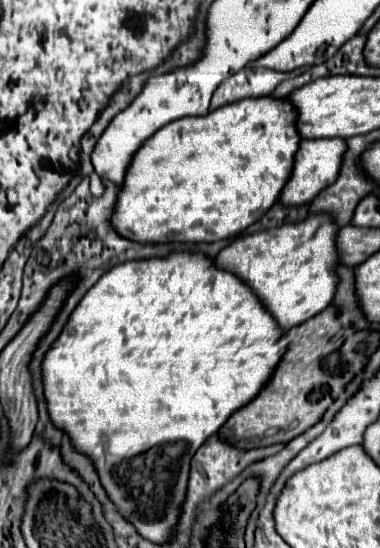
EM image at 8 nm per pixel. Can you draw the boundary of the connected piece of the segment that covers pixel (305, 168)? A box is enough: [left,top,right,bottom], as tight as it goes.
[280,138,346,206]

